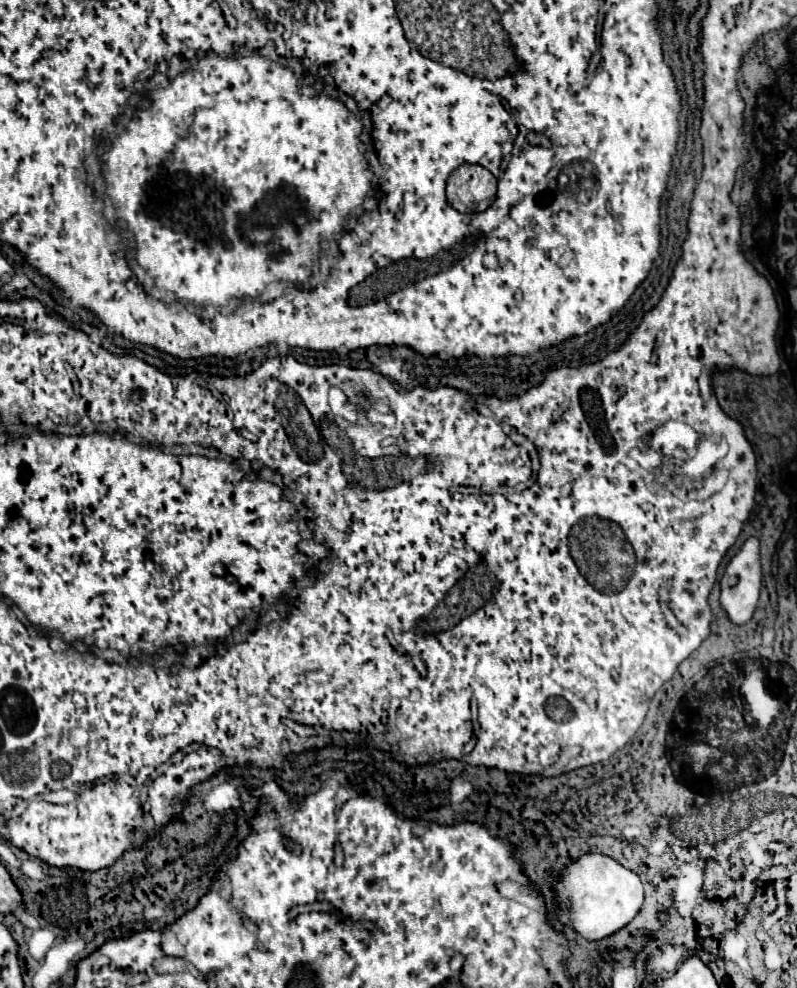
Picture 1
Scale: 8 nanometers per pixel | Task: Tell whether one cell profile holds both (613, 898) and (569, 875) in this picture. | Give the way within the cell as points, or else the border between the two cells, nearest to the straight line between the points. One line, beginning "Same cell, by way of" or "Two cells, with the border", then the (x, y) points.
Same cell, by way of (591, 888)

